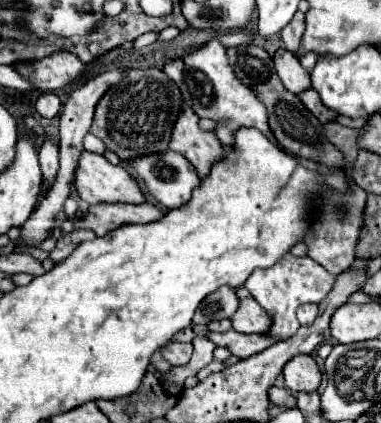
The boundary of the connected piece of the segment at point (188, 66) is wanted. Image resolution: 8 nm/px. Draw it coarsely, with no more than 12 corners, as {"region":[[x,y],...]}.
{"region":[[211,39],[169,59],[165,75],[185,103],[219,121],[223,145],[237,127],[273,139],[267,111]]}

